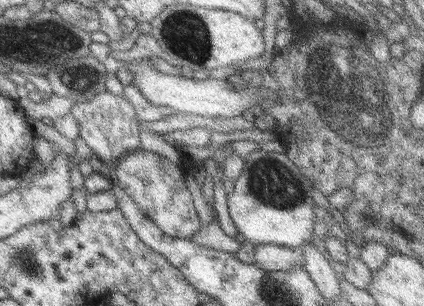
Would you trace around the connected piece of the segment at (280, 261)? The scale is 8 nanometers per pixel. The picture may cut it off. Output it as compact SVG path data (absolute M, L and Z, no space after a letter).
M257 244L254 246L254 266L259 269L287 271L294 267L302 268L302 253L299 248L284 248L276 245Z

